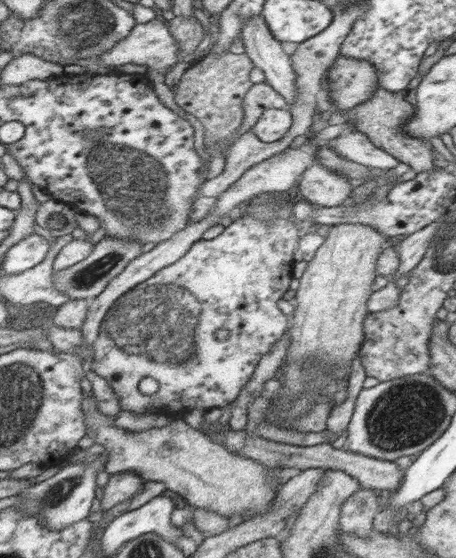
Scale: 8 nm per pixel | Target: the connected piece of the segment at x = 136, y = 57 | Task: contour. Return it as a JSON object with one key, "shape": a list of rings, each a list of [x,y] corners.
{"shape":[[[154,18],[147,23],[137,23],[125,39],[122,39],[112,50],[100,55],[100,59],[104,65],[112,67],[126,65],[126,63],[147,65],[147,73],[151,74],[149,77],[150,83],[153,83],[156,95],[160,97],[160,102],[175,114],[182,115],[184,119],[187,118],[185,110],[175,102],[175,93],[164,82],[164,76],[167,71],[173,67],[174,63],[179,61],[179,46],[176,45],[176,41],[174,41],[174,37],[169,31],[168,23],[162,18]]]}

